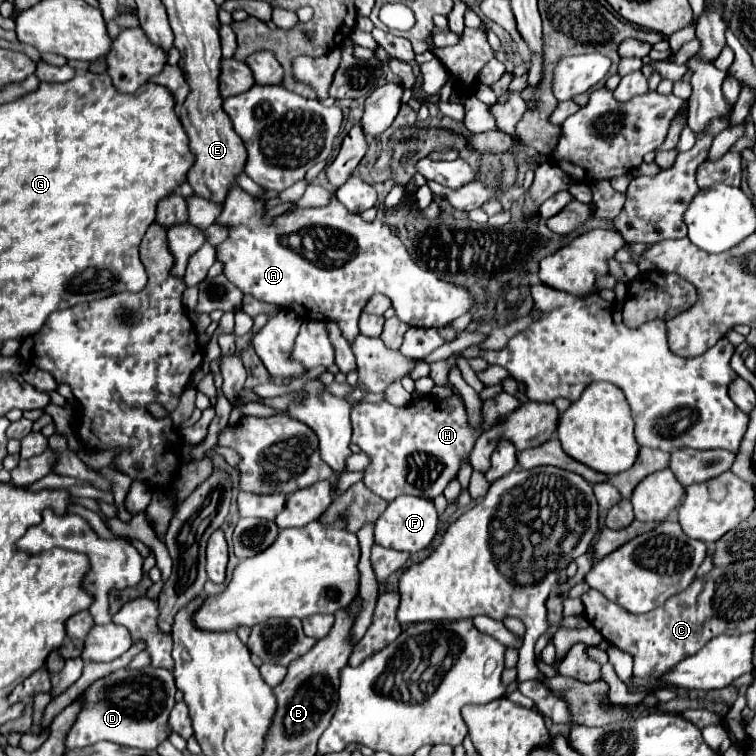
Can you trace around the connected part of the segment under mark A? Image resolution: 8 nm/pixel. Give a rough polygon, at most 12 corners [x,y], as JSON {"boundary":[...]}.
{"boundary":[[233,187],[215,223],[243,293],[339,323],[391,299],[443,327],[467,287],[421,269],[381,217],[327,207],[269,217]]}

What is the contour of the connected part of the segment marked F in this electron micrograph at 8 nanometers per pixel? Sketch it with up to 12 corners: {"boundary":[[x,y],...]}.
{"boundary":[[399,495],[375,523],[375,545],[419,553],[435,537],[431,501]]}

